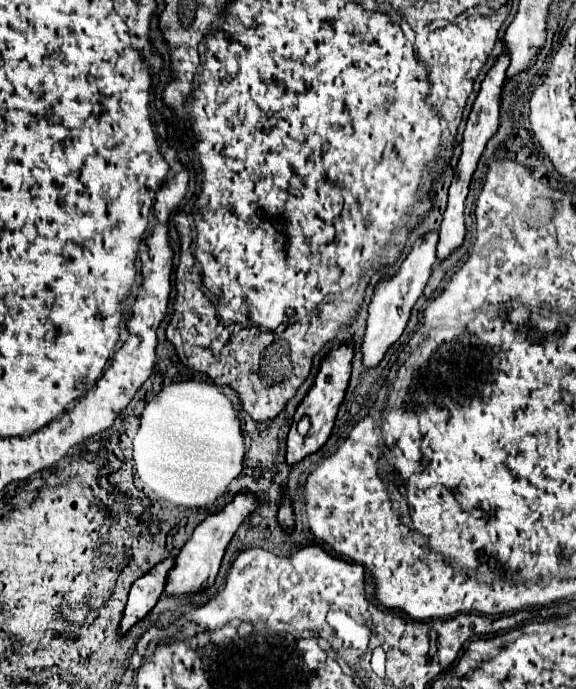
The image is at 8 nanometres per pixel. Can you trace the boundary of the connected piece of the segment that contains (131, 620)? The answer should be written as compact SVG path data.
M166 559L152 567L146 575L138 577L128 593L128 603L122 613L122 621L118 625L118 633L126 635L132 625L148 615L148 611L158 603L158 597L166 585L166 573L172 569L174 559Z

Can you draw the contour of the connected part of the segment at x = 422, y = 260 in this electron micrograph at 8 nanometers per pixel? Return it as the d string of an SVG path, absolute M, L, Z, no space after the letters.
M428 233L424 237L420 237L414 245L414 249L408 253L408 257L404 259L404 263L400 265L398 273L394 277L382 279L374 291L372 303L368 307L368 327L362 339L362 363L364 369L372 369L376 367L382 357L386 355L386 351L398 341L398 337L404 333L408 319L410 319L410 311L414 307L414 303L418 301L418 297L422 295L428 277L432 273L432 265L436 263L436 233Z

